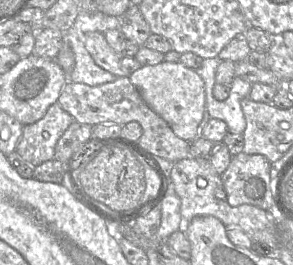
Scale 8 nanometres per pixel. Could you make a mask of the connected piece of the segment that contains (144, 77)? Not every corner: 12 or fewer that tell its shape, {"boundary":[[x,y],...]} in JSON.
{"boundary":[[181,62],[142,66],[129,79],[177,137],[197,140],[204,81]]}

